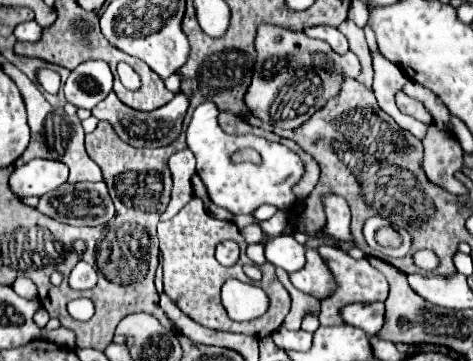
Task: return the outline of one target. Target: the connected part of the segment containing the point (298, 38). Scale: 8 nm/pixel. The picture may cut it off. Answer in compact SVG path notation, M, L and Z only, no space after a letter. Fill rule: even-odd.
M352 20L342 22L338 30L346 34L350 50L352 50L352 52L346 52L346 56L336 54L324 40L308 38L304 32L292 32L292 30L284 30L282 26L260 24L256 32L256 42L254 42L256 62L252 70L252 84L248 86L244 94L246 108L264 124L274 124L286 130L294 130L300 124L304 124L318 108L322 108L330 96L338 92L342 74L356 78L362 70L358 80L366 86L372 86L372 64L370 64L368 46L372 50L378 50L374 30L370 30L370 26L362 30Z

